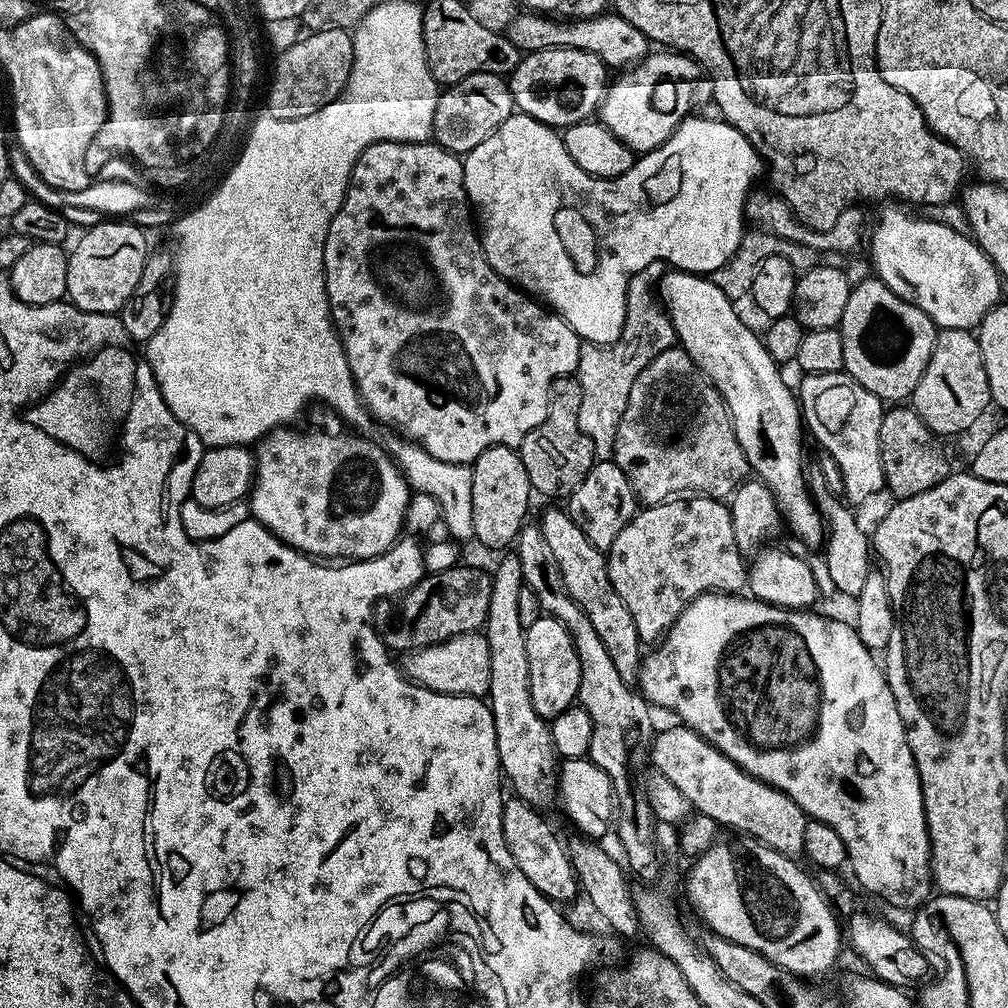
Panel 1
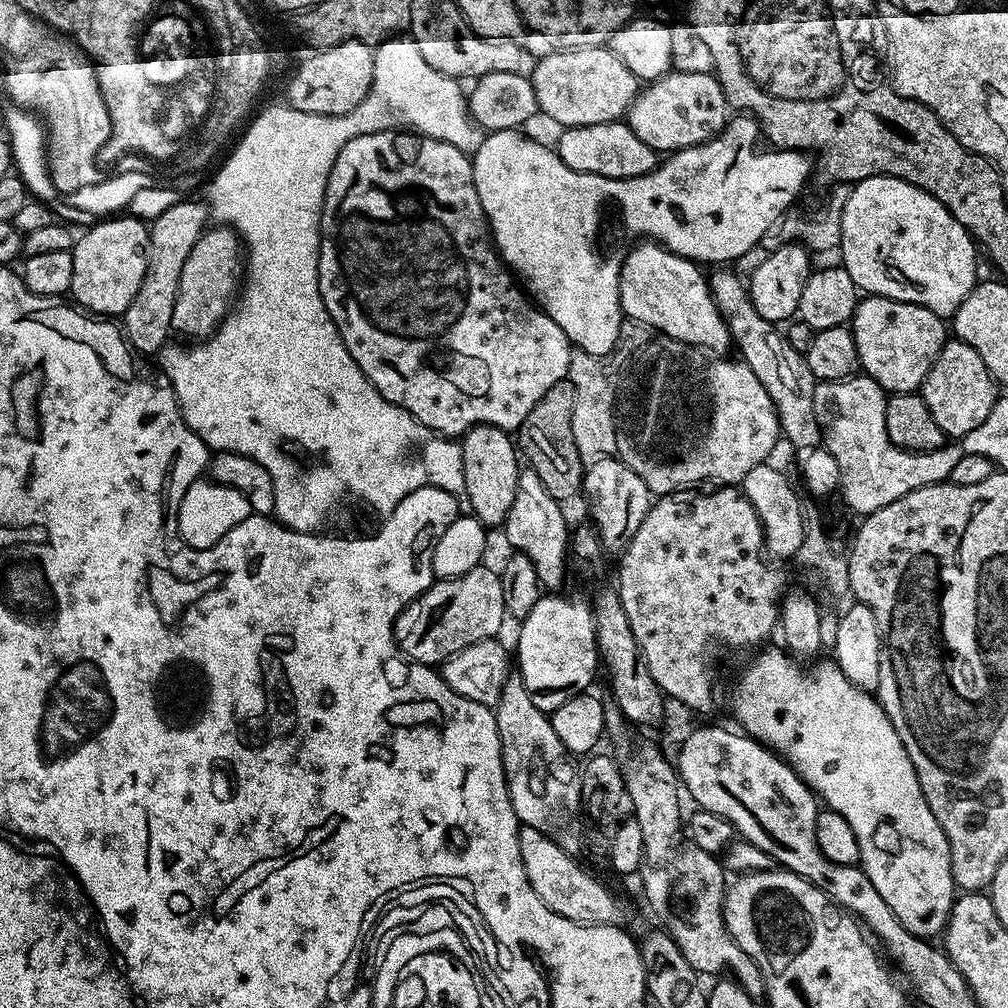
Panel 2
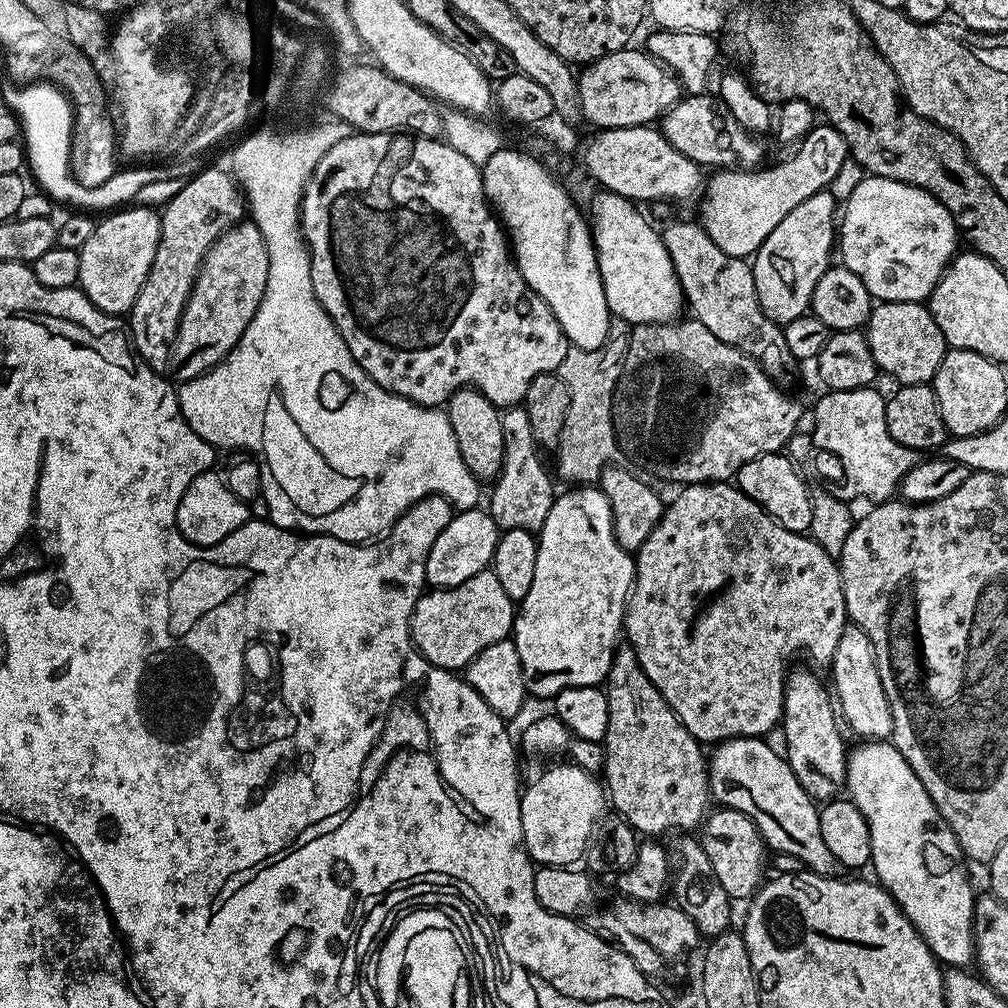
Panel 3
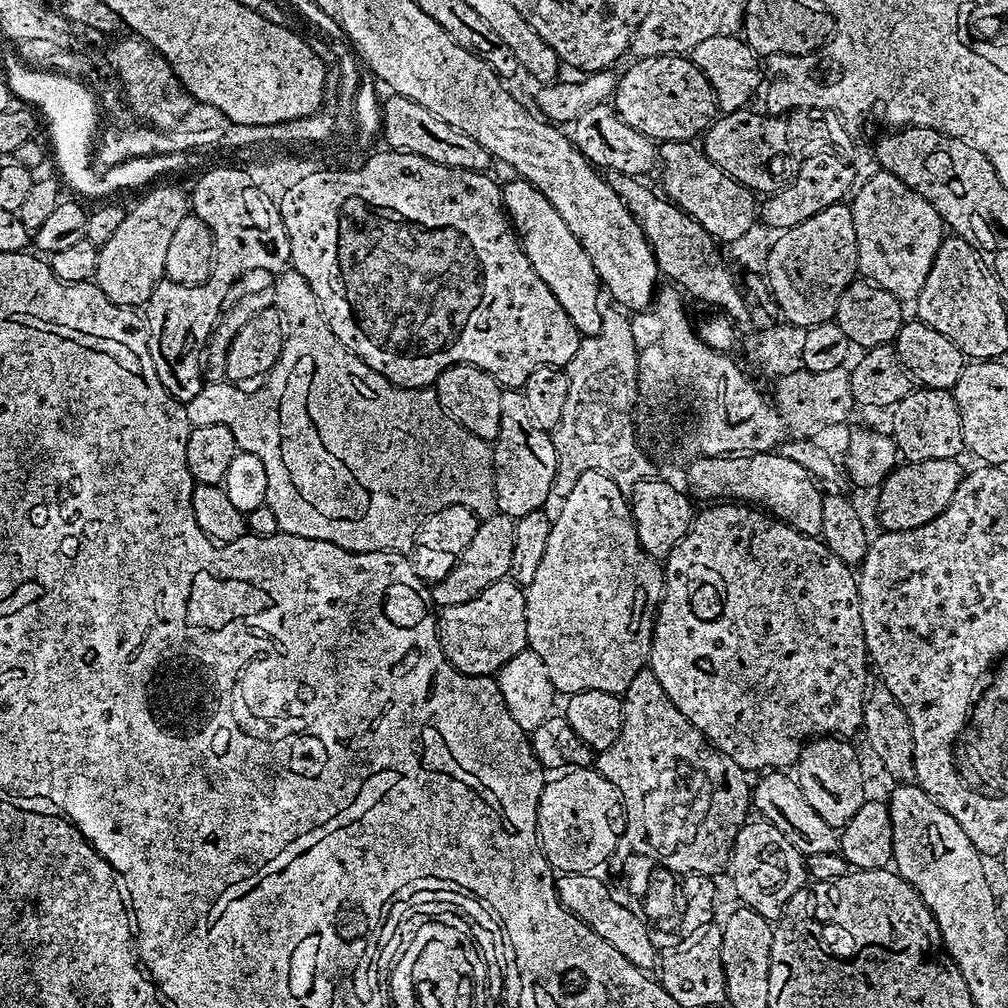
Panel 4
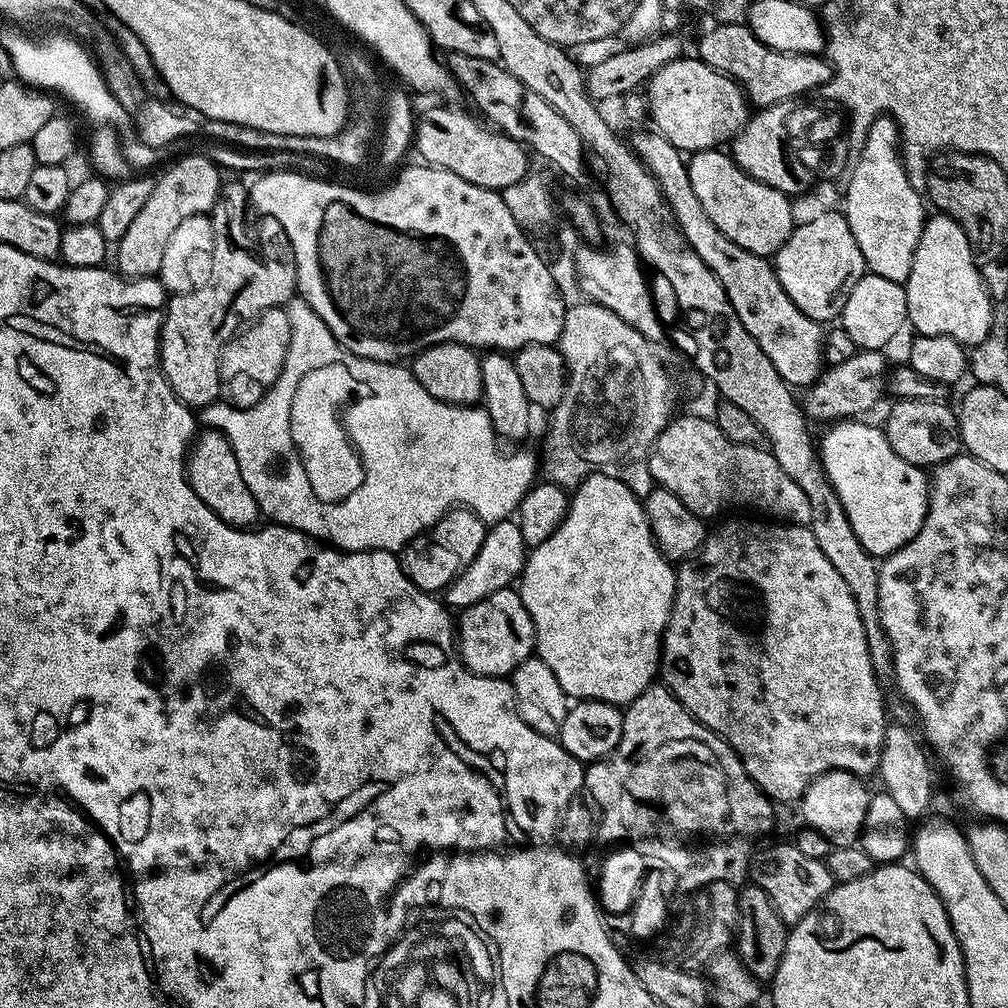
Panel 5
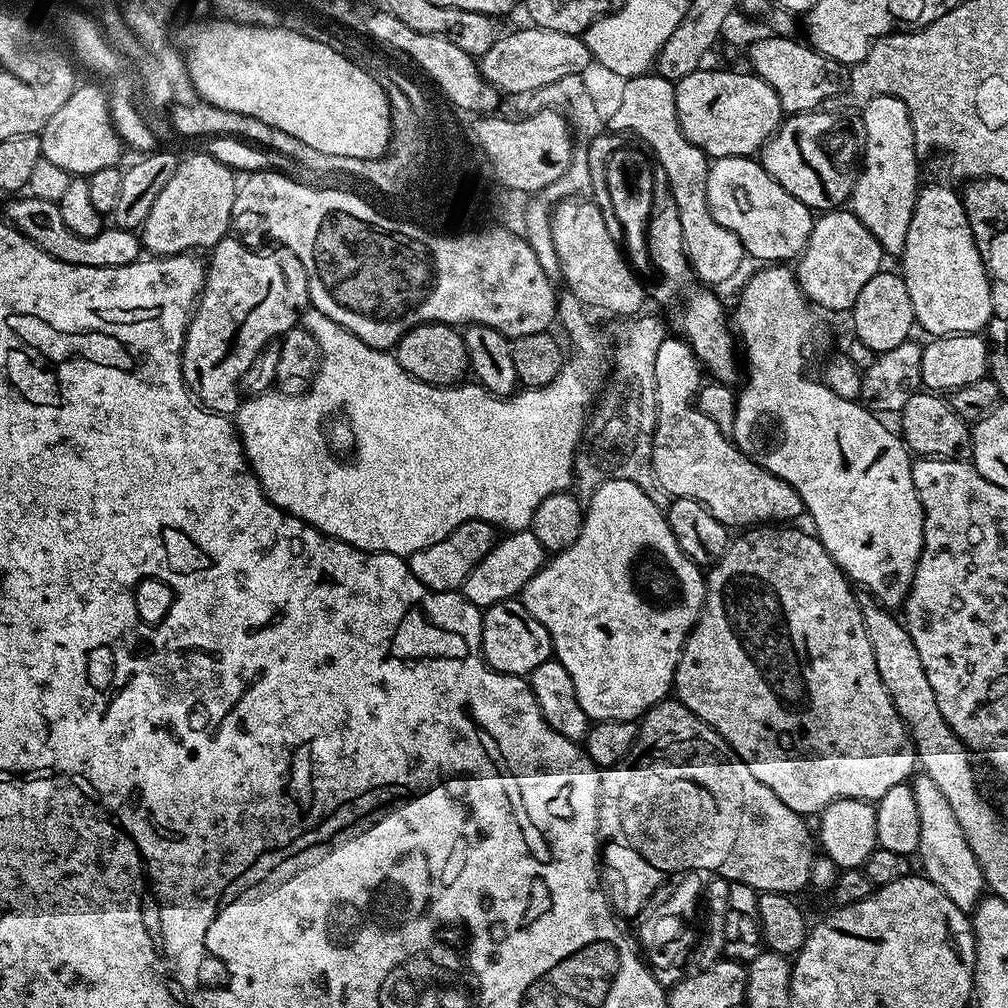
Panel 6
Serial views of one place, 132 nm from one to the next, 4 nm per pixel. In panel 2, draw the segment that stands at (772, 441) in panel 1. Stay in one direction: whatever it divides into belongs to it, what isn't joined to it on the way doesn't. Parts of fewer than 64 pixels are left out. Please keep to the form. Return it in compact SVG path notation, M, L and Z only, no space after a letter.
M655 242L637 244L640 245L628 257L625 255L620 265L621 313L648 328L657 328L661 337L695 344L712 354L727 353L728 325L701 269L685 256L677 256Z

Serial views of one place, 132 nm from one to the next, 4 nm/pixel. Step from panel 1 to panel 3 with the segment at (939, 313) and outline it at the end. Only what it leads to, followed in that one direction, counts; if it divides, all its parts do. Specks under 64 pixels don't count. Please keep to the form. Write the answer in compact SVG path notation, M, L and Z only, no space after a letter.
M865 175L848 200L843 201L842 208L838 220L838 256L844 259L841 260L843 267L862 278L862 286L866 286L873 301L927 301L958 252L956 219L946 210L946 206L942 206L942 202L938 202L922 188L890 178Z

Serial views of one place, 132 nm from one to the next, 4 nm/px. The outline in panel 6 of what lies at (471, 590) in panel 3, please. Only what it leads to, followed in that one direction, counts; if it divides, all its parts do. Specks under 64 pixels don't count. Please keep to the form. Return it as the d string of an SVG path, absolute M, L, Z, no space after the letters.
M519 599L492 604L483 609L482 615L484 621L480 648L484 652L484 661L495 672L527 677L535 668L542 666L542 662L553 659L552 639L546 626L542 626L542 622L538 622L538 618L534 618L534 614L530 614L530 610L526 610Z

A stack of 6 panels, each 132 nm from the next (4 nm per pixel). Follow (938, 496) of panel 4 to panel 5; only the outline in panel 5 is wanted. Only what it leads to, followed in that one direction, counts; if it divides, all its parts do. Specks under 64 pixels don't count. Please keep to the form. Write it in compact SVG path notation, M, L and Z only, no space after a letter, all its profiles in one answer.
M849 418L829 428L818 440L820 464L850 518L850 526L854 526L854 534L858 534L858 542L872 556L886 557L918 534L928 513L929 477L925 469L894 454L883 427Z

